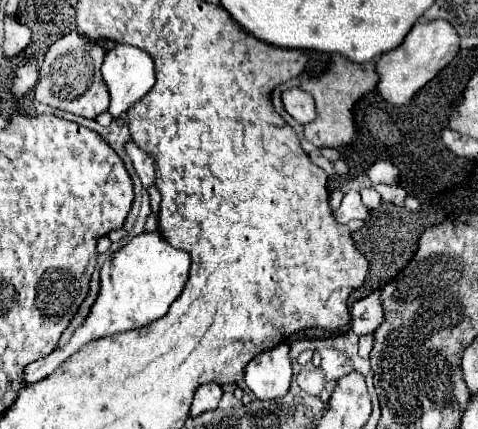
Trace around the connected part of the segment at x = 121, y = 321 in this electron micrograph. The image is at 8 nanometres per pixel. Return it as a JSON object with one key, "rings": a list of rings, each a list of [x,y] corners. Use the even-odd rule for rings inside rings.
{"rings":[[[144,232],[128,240],[128,244],[116,250],[100,268],[100,292],[86,320],[80,324],[80,328],[76,328],[66,346],[56,348],[50,356],[28,364],[24,372],[24,382],[32,384],[46,378],[74,352],[78,352],[92,340],[112,336],[118,332],[128,332],[162,318],[170,304],[182,292],[188,278],[188,270],[190,256],[182,250],[174,250],[158,232]]]}

